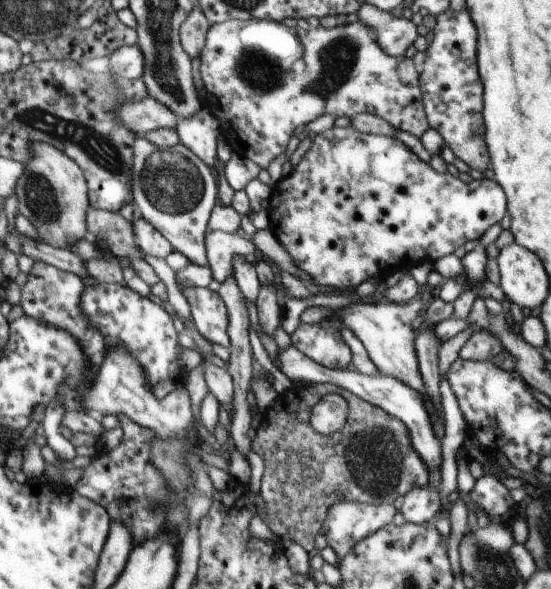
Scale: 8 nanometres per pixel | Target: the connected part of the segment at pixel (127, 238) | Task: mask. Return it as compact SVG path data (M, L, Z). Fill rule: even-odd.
M89 207L87 213L87 230L95 238L103 238L105 246L113 252L116 258L128 258L137 275L151 287L161 282L153 267L141 256L137 250L138 244L129 222L123 215Z

